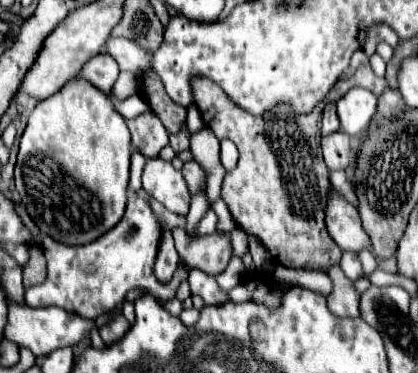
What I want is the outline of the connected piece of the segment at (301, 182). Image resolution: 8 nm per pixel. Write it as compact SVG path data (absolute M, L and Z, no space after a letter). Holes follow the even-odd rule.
M363 50L353 54L349 68L341 74L331 92L313 108L311 114L293 116L277 108L261 116L253 116L247 110L233 104L225 92L207 78L193 80L195 104L203 116L203 122L215 132L219 140L229 138L239 148L239 162L235 170L225 174L221 198L229 206L235 222L255 234L269 250L275 264L285 268L311 268L327 272L329 266L339 264L341 248L329 238L325 230L325 204L329 190L329 170L321 156L321 132L319 120L323 106L337 102L351 88L361 86L379 96L389 88L387 78L375 76L369 66L369 56ZM283 118L297 124L297 132L283 132Z

